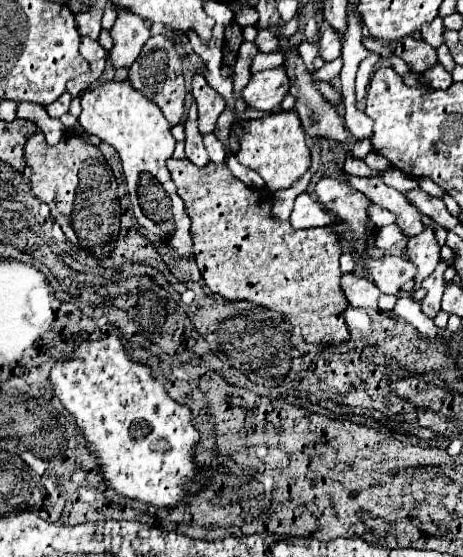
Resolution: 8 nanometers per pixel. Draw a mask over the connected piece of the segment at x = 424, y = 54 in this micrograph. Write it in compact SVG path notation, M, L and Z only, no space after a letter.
M412 36L408 38L400 38L394 46L394 54L398 58L402 58L412 72L426 72L430 70L434 64L438 64L438 58L436 58L436 50L426 44L424 40L416 40Z

